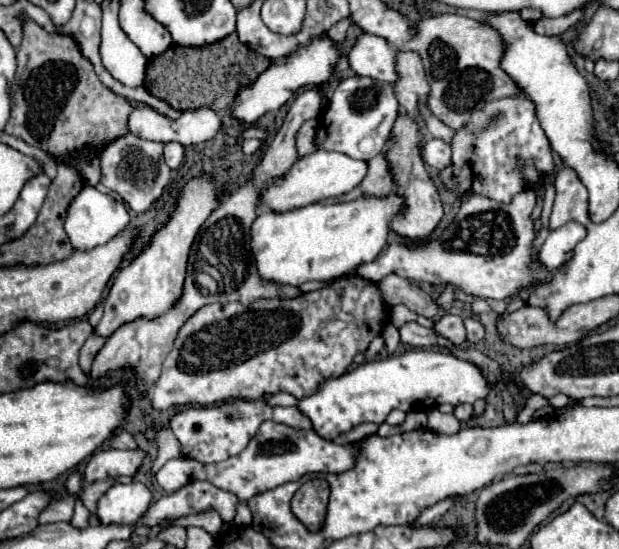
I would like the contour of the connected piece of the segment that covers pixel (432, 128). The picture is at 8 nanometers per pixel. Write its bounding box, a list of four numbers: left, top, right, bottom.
[420,102,454,142]

